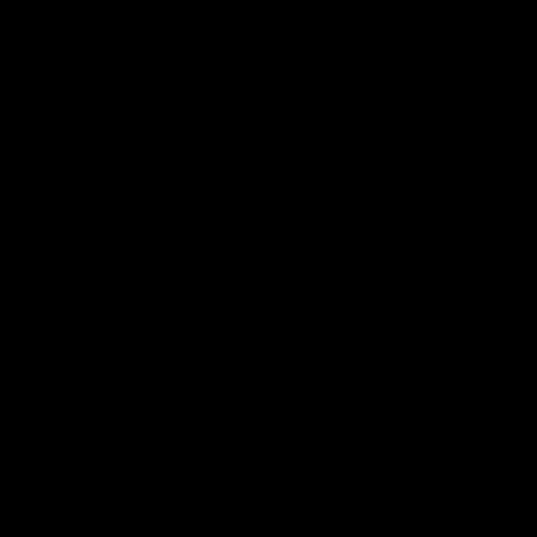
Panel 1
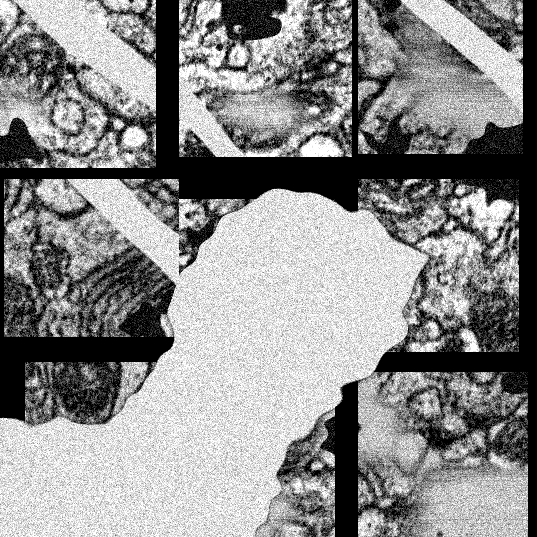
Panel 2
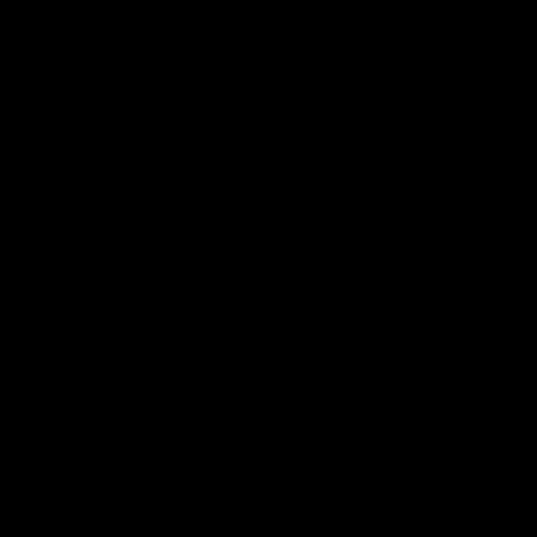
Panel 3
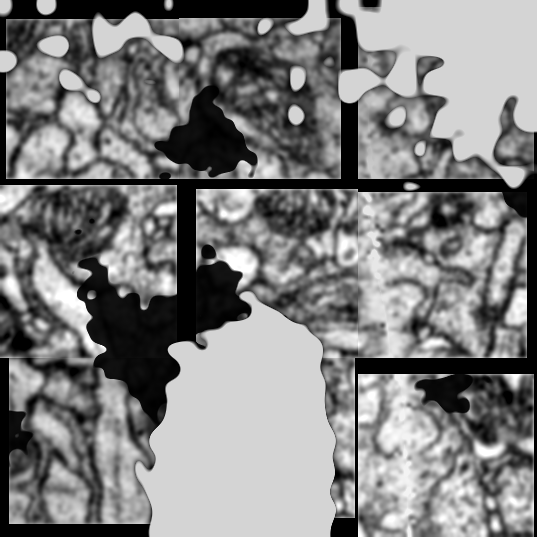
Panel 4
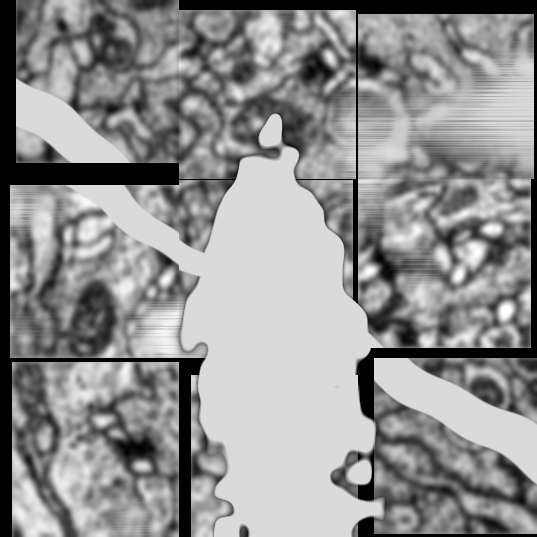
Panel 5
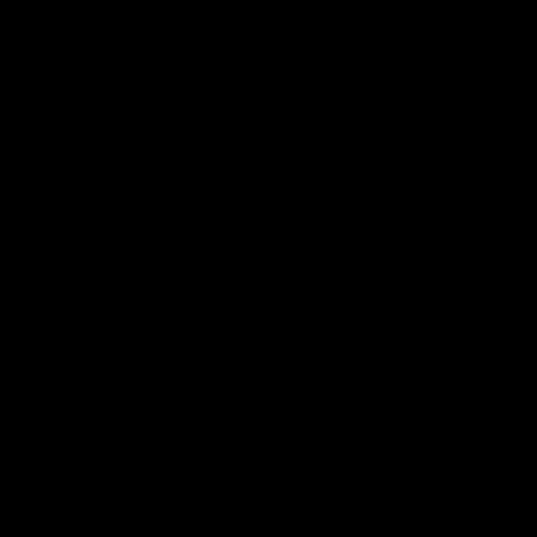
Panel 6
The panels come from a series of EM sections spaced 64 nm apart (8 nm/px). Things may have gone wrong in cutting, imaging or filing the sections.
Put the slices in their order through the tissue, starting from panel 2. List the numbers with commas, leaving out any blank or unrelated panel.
2, 4, 5

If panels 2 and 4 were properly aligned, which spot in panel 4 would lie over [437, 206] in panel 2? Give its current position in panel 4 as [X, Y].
[212, 63]

